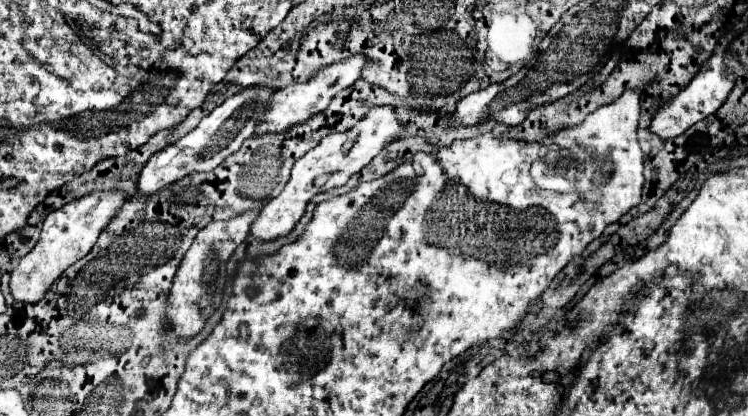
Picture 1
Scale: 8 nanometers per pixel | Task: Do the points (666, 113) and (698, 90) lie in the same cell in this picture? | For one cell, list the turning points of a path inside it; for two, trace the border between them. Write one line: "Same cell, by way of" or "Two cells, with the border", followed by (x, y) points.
Same cell, by way of (692, 94)

